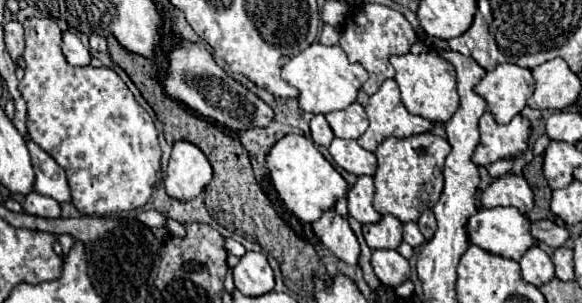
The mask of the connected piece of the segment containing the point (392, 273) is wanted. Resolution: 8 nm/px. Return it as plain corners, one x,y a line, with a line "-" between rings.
373,250
371,266
385,286
399,286
411,276
409,262
397,250

